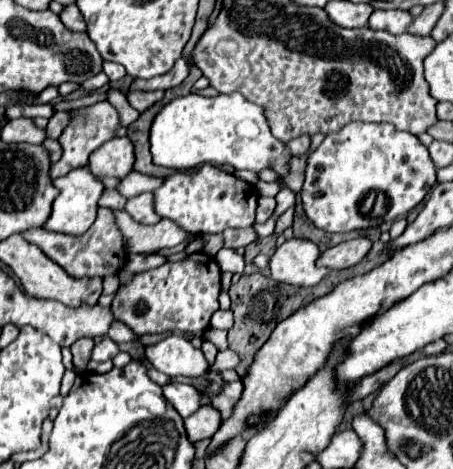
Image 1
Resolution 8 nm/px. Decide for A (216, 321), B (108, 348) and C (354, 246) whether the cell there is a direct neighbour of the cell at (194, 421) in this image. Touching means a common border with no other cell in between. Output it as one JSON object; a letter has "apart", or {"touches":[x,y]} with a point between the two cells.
{"A":"apart","B":"apart","C":"apart"}

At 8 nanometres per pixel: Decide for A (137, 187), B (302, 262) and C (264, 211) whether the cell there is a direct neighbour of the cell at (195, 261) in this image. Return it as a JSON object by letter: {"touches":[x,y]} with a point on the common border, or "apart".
{"A":"apart","B":"apart","C":"apart"}

